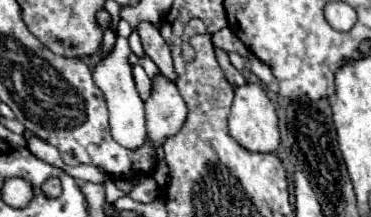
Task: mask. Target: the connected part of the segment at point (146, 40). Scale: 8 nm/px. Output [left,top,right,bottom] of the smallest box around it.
[137,22,177,80]

